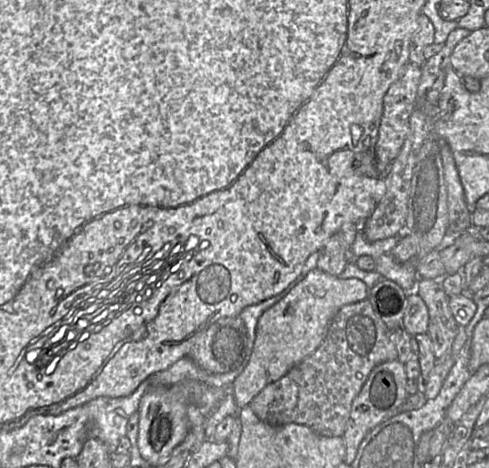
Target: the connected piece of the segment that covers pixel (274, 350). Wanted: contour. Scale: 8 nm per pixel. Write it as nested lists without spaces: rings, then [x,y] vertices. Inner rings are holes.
[[[318,268],[300,277],[288,293],[258,320],[252,354],[243,372],[233,381],[238,410],[250,404],[266,385],[276,382],[311,355],[323,342],[339,309],[367,299],[369,288],[356,278],[340,279]]]

